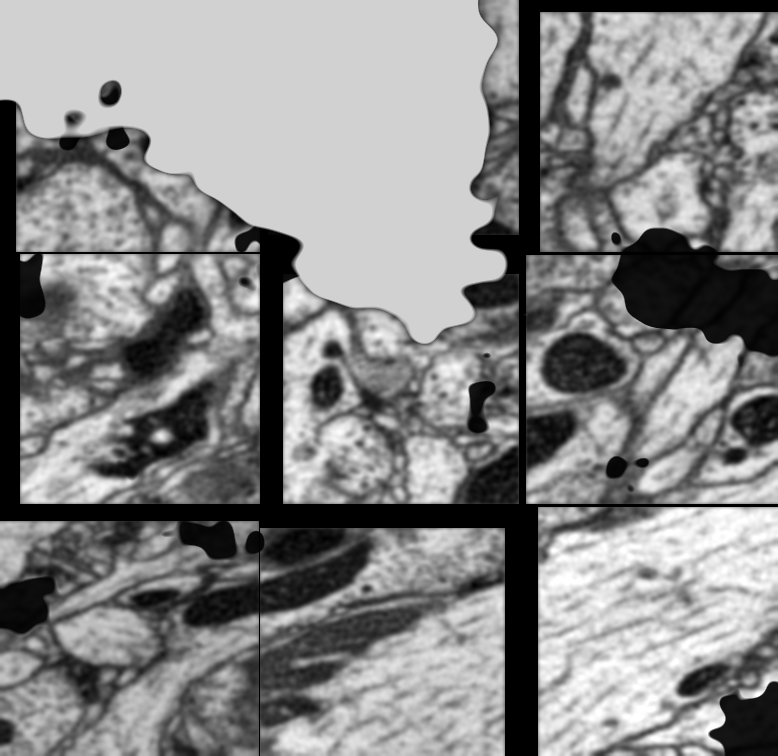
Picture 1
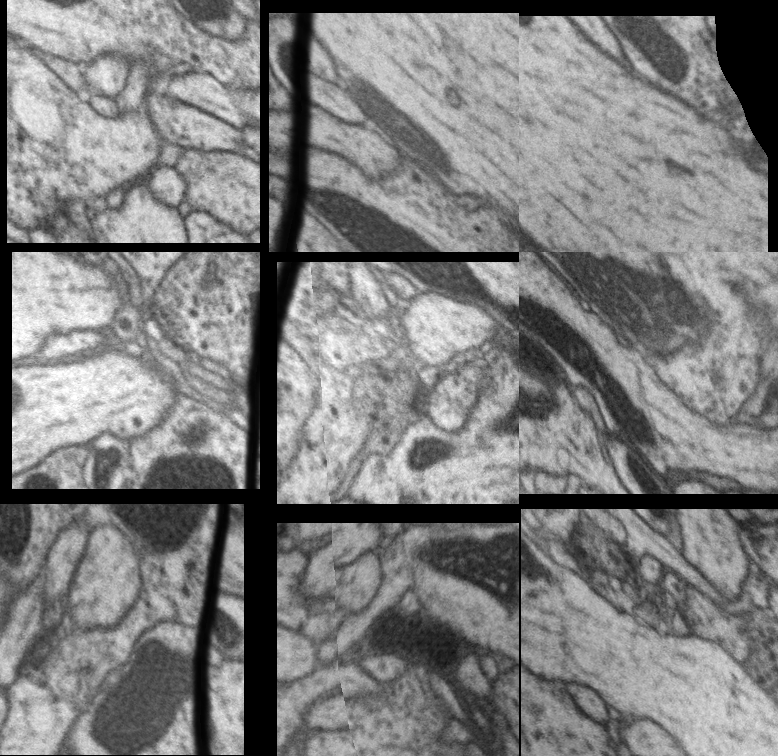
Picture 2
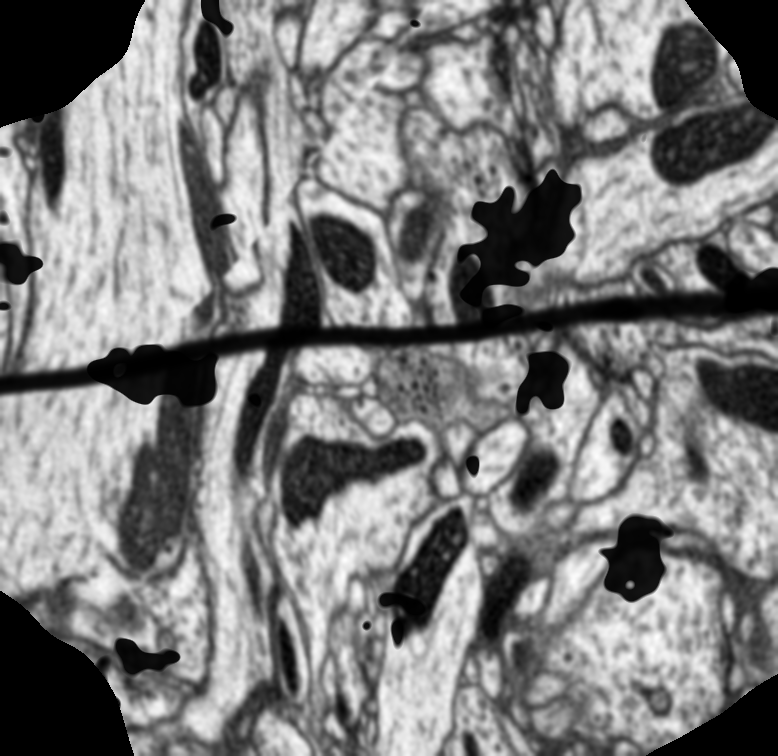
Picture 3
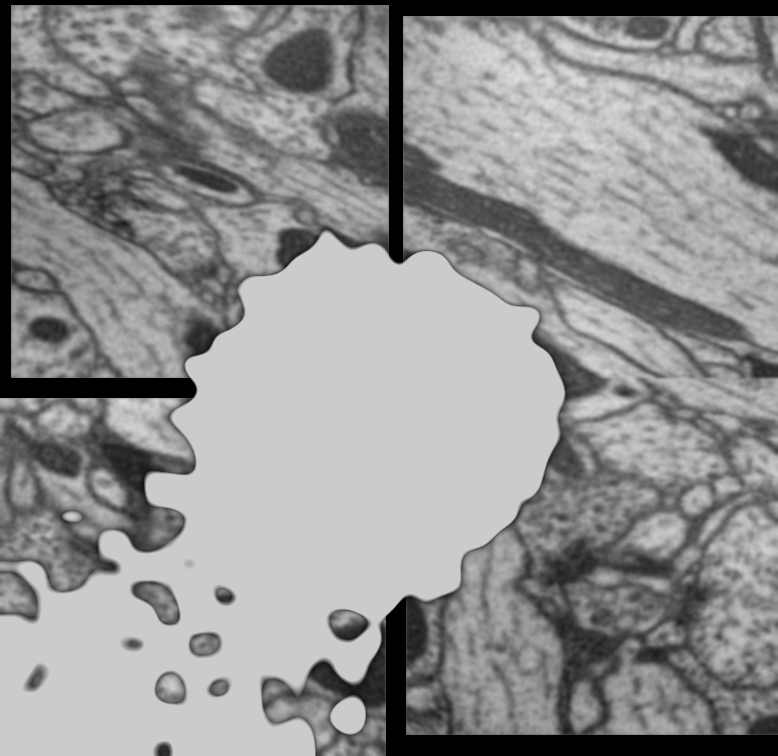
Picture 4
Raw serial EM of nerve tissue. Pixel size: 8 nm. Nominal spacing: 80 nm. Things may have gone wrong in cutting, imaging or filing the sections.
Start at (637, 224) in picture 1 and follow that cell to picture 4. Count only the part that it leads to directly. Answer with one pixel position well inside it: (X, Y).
(653, 540)

